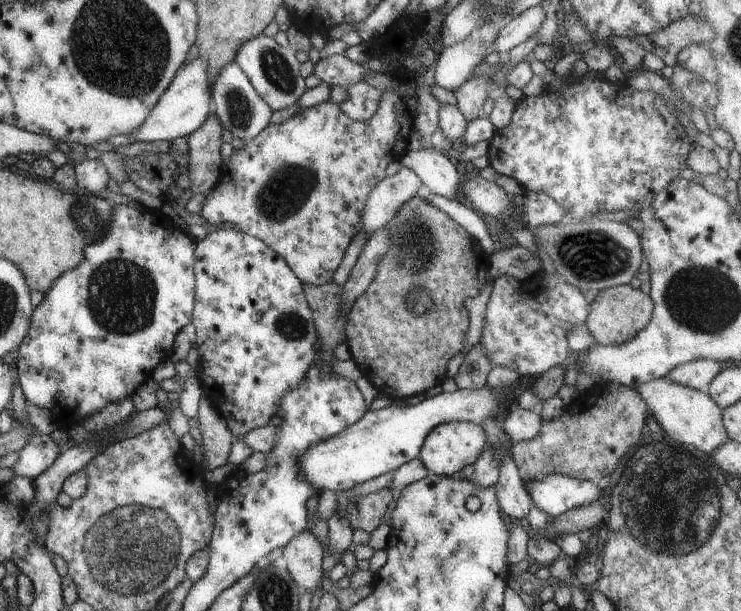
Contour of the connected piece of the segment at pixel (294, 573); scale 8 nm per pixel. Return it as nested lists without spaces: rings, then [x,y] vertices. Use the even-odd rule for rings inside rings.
[[[301,530],[283,547],[281,558],[286,570],[300,591],[316,591],[321,584],[323,548],[311,536],[311,532]]]

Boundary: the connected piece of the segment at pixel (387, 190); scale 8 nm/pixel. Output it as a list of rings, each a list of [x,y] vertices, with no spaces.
[[[401,167],[393,176],[379,180],[363,204],[357,234],[363,232],[369,240],[377,228],[383,228],[395,215],[401,204],[416,195],[420,185],[419,178],[408,167]]]

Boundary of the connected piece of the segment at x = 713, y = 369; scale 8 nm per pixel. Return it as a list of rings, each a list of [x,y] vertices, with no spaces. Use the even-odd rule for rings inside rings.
[[[695,358],[683,362],[683,364],[677,364],[663,378],[697,391],[704,391],[719,370],[721,370],[719,362],[705,358]]]

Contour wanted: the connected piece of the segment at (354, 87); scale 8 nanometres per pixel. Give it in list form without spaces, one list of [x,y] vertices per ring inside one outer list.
[[[354,83],[345,87],[346,98],[339,104],[340,112],[351,122],[368,121],[377,111],[381,91],[366,83]]]

